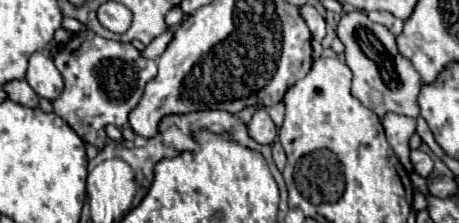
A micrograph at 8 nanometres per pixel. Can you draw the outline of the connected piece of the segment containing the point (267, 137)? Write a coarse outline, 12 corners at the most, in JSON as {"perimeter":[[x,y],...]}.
{"perimeter":[[266,107],[248,123],[250,137],[270,145],[278,135]]}

